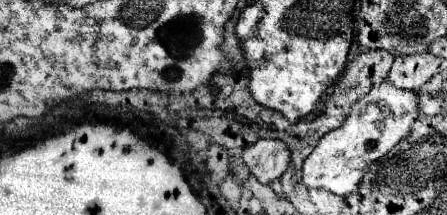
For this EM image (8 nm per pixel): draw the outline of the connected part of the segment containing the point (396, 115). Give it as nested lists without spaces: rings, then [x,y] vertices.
[[[382,82],[372,92],[368,92],[352,112],[346,122],[324,134],[312,154],[304,160],[304,184],[308,188],[328,188],[338,196],[350,196],[360,188],[362,176],[368,168],[386,156],[396,144],[400,144],[412,130],[412,124],[420,116],[420,98],[414,90],[402,90],[390,82]]]

